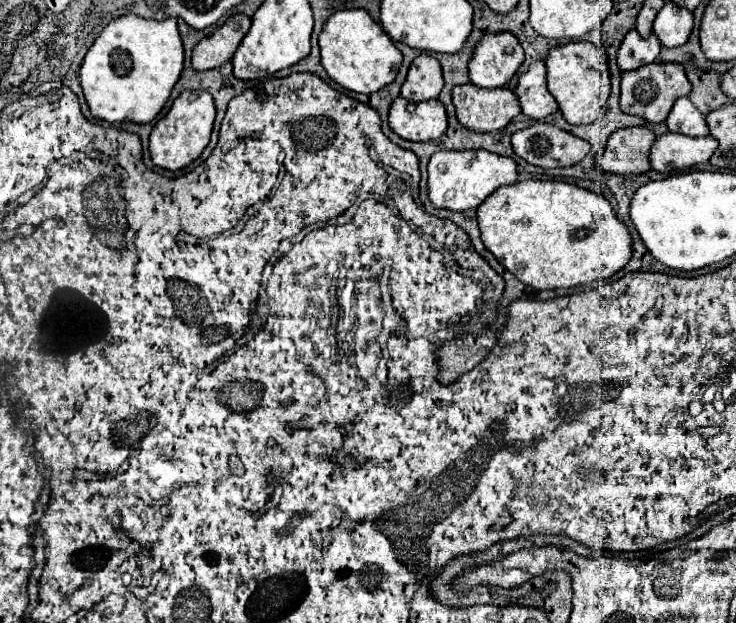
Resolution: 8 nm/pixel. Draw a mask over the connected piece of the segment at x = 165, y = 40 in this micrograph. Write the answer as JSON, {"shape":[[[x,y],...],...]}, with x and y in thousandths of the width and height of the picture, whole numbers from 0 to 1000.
{"shape":[[[174,21],[149,34],[120,79],[106,117],[122,181],[147,197],[204,197],[245,127],[247,101],[250,72],[236,27],[212,34]]]}

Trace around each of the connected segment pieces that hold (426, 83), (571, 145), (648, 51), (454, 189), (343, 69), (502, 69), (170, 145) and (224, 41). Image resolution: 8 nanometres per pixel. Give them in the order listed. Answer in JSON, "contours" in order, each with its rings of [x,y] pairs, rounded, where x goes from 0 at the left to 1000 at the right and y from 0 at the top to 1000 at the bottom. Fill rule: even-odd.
{"contours":[[[[568,88],[554,114],[554,124],[546,136],[546,156],[563,165],[592,159],[601,146],[601,111],[592,91],[587,88]]],[[[728,197],[696,217],[698,246],[731,268],[774,268],[802,246],[802,230],[745,197]]],[[[859,47],[853,53],[853,59],[848,59],[848,66],[840,79],[840,108],[845,114],[859,114],[859,111],[867,111],[870,104],[889,101],[891,91],[897,88],[897,79],[899,79],[899,72],[889,53],[886,53],[886,59],[872,63]]],[[[658,239],[647,242],[592,242],[582,262],[582,316],[595,335],[636,339],[647,335],[677,300],[704,291],[701,258]]],[[[495,14],[457,18],[440,37],[432,66],[438,104],[446,114],[448,127],[484,149],[508,149],[533,133],[546,104],[546,85],[538,79],[535,66]]],[[[696,53],[658,56],[636,101],[639,130],[649,140],[685,140],[712,98],[707,66]]],[[[247,146],[231,178],[212,197],[212,204],[204,213],[204,252],[207,258],[228,274],[242,274],[253,265],[258,265],[283,233],[288,201],[291,201],[291,162],[288,152],[280,146]]],[[[315,24],[302,43],[296,43],[285,59],[274,63],[264,75],[261,108],[266,114],[283,114],[313,98],[318,79],[323,79],[340,40],[342,30],[337,24]]]]}

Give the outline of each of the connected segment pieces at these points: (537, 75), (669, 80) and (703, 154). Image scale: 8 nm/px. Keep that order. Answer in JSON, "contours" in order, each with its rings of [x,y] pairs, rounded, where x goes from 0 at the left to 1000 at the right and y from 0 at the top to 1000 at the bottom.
{"contours":[[[[739,98],[723,101],[720,111],[707,124],[701,152],[707,159],[709,181],[720,191],[739,191],[758,178],[755,159],[750,156],[750,149],[745,149]]],[[[891,101],[891,197],[905,194],[921,156],[932,156],[940,136],[921,101]]],[[[905,213],[891,223],[883,249],[889,274],[910,278],[918,271],[935,271],[962,262],[976,226],[967,217],[959,220],[932,220],[924,213]]]]}

